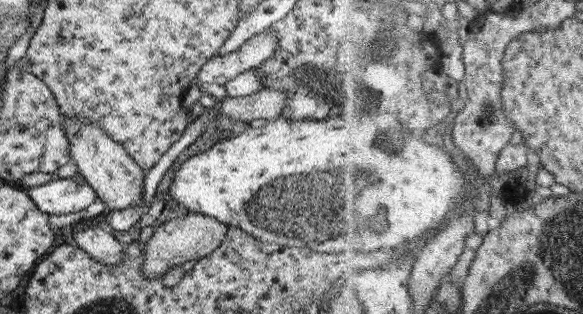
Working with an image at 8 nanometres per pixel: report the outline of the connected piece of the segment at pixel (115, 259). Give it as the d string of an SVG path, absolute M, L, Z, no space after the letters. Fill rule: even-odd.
M99 225L87 228L78 226L72 237L74 244L105 267L115 266L121 260L123 245L111 233L101 230Z

